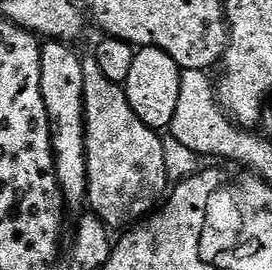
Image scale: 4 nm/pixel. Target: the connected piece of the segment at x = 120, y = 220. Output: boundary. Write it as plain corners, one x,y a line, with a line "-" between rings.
95,56
85,57
82,61
82,80
84,81
84,120
86,122
86,164
88,165
87,205
91,213
104,221
109,228
128,228
139,223
145,216
153,213
169,193
168,154
164,142
157,131
151,130
130,108
123,85
106,80
98,69

